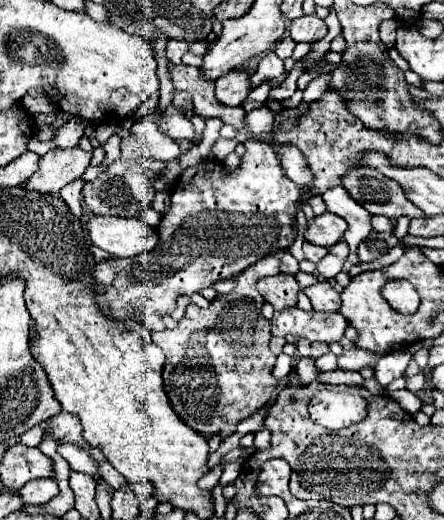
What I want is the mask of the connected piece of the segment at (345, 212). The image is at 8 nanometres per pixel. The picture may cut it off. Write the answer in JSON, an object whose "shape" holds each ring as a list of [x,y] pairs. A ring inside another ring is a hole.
{"shape":[[[332,187],[330,191],[322,193],[322,201],[326,203],[326,209],[330,213],[336,213],[340,215],[346,223],[348,223],[348,229],[344,233],[344,241],[350,245],[350,257],[348,257],[348,263],[346,267],[350,269],[352,265],[358,263],[356,259],[356,249],[360,245],[360,241],[364,237],[370,235],[372,231],[372,225],[370,225],[370,213],[358,205],[348,193],[344,187]]]}

